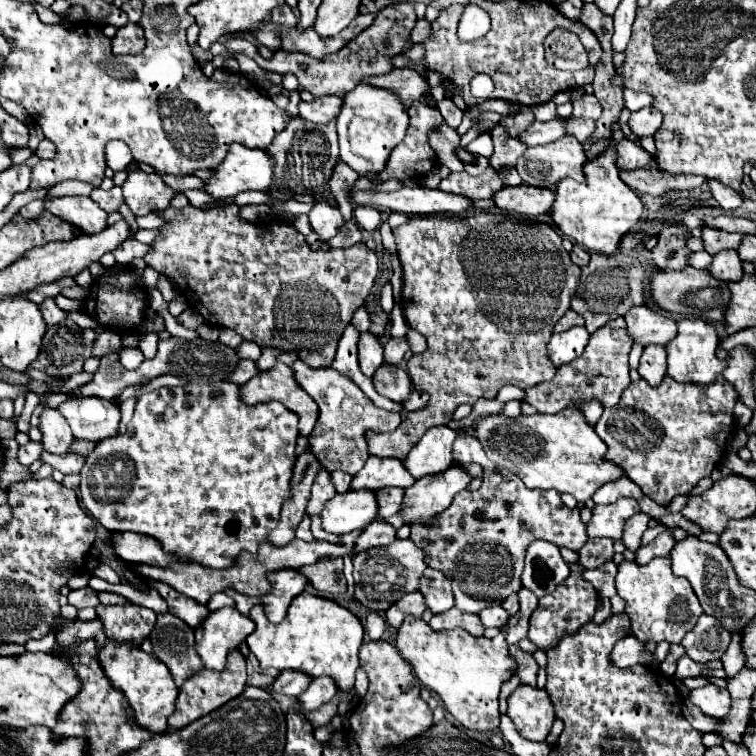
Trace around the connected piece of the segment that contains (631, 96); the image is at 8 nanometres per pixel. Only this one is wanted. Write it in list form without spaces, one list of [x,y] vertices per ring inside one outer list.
[[[625,89],[625,91],[623,91],[623,97],[625,97],[625,107],[627,107],[629,111],[639,111],[639,109],[643,109],[643,107],[653,105],[653,97],[647,95],[647,93],[635,93],[635,91],[631,91],[631,89]]]

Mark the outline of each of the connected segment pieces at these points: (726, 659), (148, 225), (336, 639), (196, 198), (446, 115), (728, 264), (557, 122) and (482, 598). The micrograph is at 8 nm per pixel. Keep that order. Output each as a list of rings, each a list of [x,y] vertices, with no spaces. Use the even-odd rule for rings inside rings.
[[[739,631],[737,635],[733,635],[729,649],[723,653],[721,661],[723,661],[723,669],[727,671],[727,677],[735,677],[739,673],[741,667],[745,667],[745,657],[743,657],[743,647],[741,647],[741,637],[743,631]]]
[[[149,213],[145,217],[135,217],[135,223],[141,227],[141,229],[157,229],[163,225],[163,219],[155,213]]]
[[[303,591],[297,595],[287,611],[287,617],[281,623],[271,623],[265,615],[265,607],[259,603],[251,609],[249,619],[257,625],[255,631],[247,637],[251,653],[259,659],[261,669],[293,669],[307,675],[319,677],[329,675],[337,681],[339,689],[351,689],[355,683],[355,669],[359,667],[357,651],[363,641],[361,621],[345,607],[333,599],[325,599]]]
[[[185,190],[184,194],[187,196],[189,202],[194,207],[202,207],[205,204],[211,203],[211,202],[222,202],[223,204],[228,204],[231,202],[231,198],[225,198],[225,199],[215,199],[211,195],[208,195],[202,190]]]
[[[445,97],[443,101],[439,101],[439,103],[437,103],[437,109],[439,109],[439,113],[443,115],[443,119],[445,119],[447,125],[459,127],[459,123],[461,123],[461,119],[463,119],[463,111],[461,111],[449,97]]]
[[[725,249],[713,257],[709,271],[713,271],[713,275],[717,275],[717,279],[739,281],[743,275],[743,261],[735,249]]]
[[[563,117],[551,119],[547,123],[535,121],[523,135],[519,135],[519,139],[525,139],[525,143],[529,143],[529,147],[547,145],[547,143],[561,139],[565,135],[565,127],[567,127],[567,119],[563,119]]]
[[[459,435],[453,443],[453,461],[459,463],[479,463],[485,473],[485,483],[479,491],[461,491],[455,495],[453,503],[435,517],[431,525],[423,523],[413,523],[411,527],[411,539],[425,551],[425,561],[429,567],[439,569],[445,573],[445,577],[453,585],[455,593],[455,605],[461,607],[467,613],[479,613],[481,609],[489,607],[485,601],[503,601],[509,591],[507,591],[507,578],[513,577],[515,591],[521,589],[521,571],[523,571],[523,555],[525,549],[531,541],[539,537],[549,537],[551,541],[557,541],[559,545],[565,543],[565,547],[579,551],[585,541],[587,541],[587,525],[579,517],[579,509],[567,509],[557,495],[557,491],[537,491],[525,487],[517,475],[511,471],[497,467],[489,457],[485,455],[481,443],[477,437],[469,435]],[[555,509],[563,509],[565,515],[551,515]]]

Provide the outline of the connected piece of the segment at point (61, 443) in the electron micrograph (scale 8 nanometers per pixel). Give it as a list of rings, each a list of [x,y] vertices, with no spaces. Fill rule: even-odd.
[[[49,409],[41,413],[39,431],[43,433],[41,441],[43,441],[45,451],[55,453],[55,455],[67,455],[71,449],[71,443],[75,441],[67,419],[57,409]]]

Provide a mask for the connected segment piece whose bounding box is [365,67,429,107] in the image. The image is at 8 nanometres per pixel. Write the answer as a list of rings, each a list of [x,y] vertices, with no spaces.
[[[393,69],[391,73],[385,73],[385,75],[379,75],[379,77],[373,77],[373,79],[365,79],[367,83],[373,83],[377,87],[385,87],[385,89],[395,89],[399,91],[403,103],[407,107],[411,107],[413,101],[419,101],[425,91],[429,89],[429,81],[423,73],[415,71],[415,69]]]

